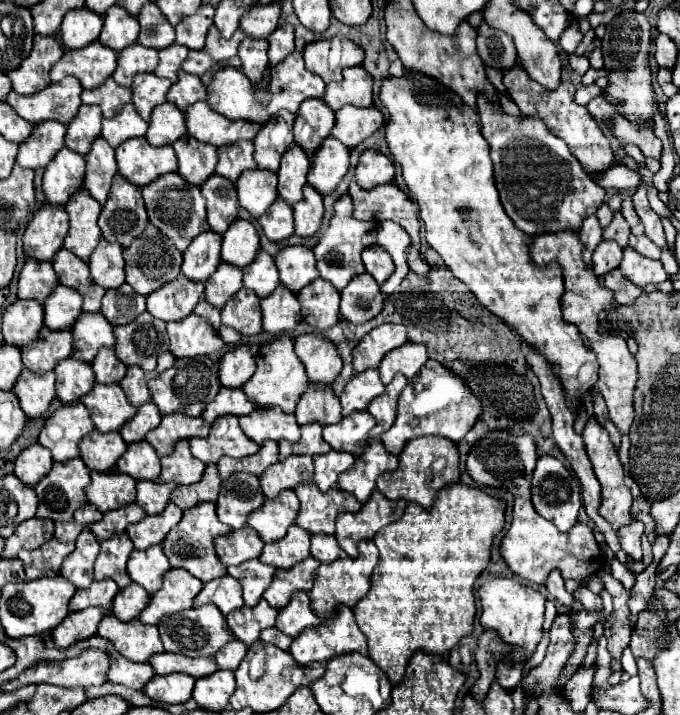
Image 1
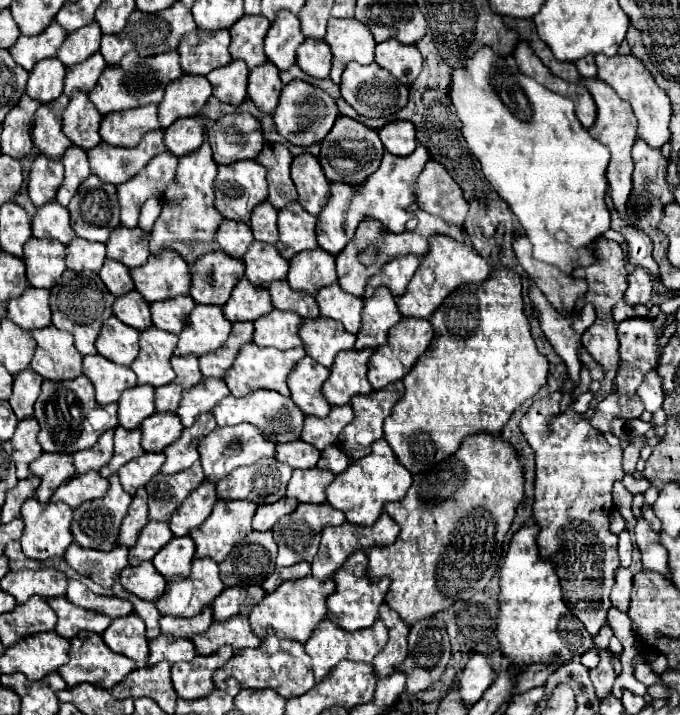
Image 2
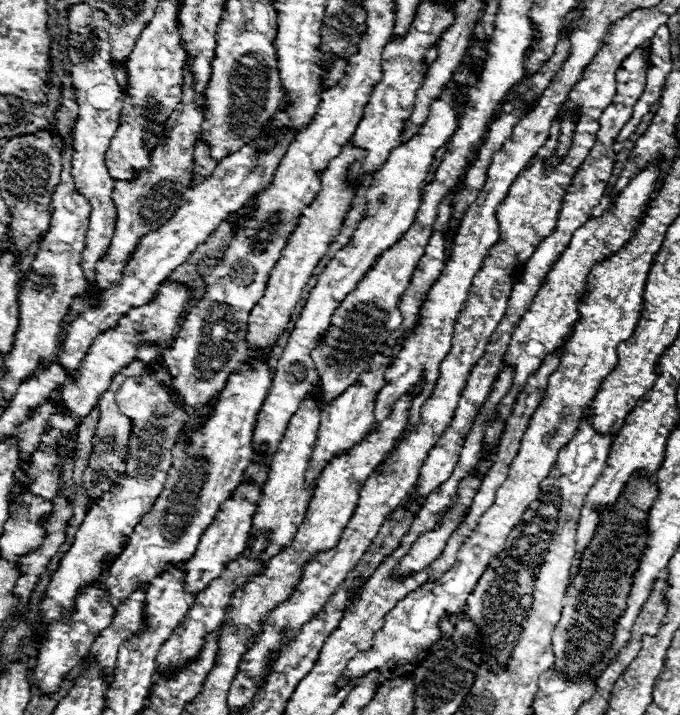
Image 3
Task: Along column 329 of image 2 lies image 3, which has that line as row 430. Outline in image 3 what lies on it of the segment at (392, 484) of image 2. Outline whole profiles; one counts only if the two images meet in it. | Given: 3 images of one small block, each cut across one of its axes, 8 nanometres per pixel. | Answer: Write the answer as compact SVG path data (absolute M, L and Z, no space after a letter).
M650 166L644 172L640 172L636 178L632 178L628 188L618 194L614 204L602 216L590 218L584 226L580 226L580 230L572 236L568 248L560 254L558 262L548 272L540 292L536 294L536 298L532 302L532 308L522 316L520 324L516 326L516 330L512 334L512 342L508 344L508 350L504 354L504 364L514 366L514 386L508 392L508 396L500 402L498 418L492 424L488 424L488 428L486 428L488 430L488 434L486 434L488 448L500 440L500 436L504 432L504 422L512 414L512 406L516 402L516 396L524 388L528 376L540 368L542 358L546 354L558 350L562 346L562 342L566 342L566 338L570 336L574 322L580 318L578 300L586 294L586 282L588 282L590 270L596 264L600 264L602 260L606 260L608 256L612 256L614 252L618 252L632 238L634 228L638 226L640 214L648 206L650 192L654 190L656 178L658 178L656 166Z

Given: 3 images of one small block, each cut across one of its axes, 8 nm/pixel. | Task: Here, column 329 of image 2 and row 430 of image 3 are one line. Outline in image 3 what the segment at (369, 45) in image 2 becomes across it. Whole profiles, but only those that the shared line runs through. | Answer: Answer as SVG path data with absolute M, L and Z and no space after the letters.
M60 388L52 392L50 396L50 402L42 404L36 414L32 416L30 422L22 424L20 426L20 438L22 438L22 444L20 444L20 452L22 452L22 460L28 462L32 452L38 448L40 444L40 436L42 432L48 428L48 416L54 412L54 406L56 406L56 400L60 398Z

